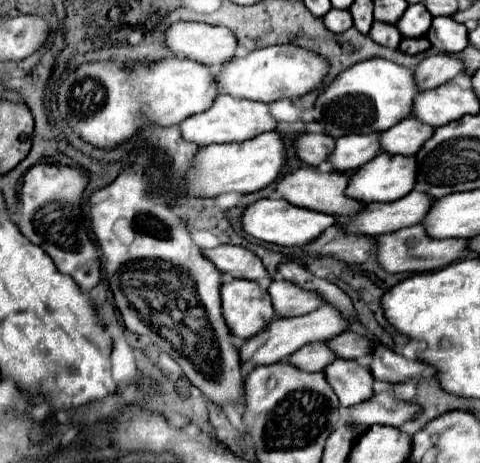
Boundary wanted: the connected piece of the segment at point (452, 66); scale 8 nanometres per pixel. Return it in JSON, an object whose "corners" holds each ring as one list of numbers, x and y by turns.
{"corners":[[432,55,422,59,414,69,414,83,420,91,438,87,440,83,446,83,454,79,458,73,464,71,464,65,454,55]]}

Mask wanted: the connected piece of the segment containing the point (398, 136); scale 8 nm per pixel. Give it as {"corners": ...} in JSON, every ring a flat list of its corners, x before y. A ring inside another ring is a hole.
{"corners":[[408,117,380,133,380,147,384,147,384,151,390,155,416,155,416,151,432,133,434,127]]}

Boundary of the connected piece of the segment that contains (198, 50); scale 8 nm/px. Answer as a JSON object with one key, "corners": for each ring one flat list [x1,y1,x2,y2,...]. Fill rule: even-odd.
{"corners":[[172,23,166,29,166,45,180,59,220,67,236,55,236,37,228,27,206,23]]}

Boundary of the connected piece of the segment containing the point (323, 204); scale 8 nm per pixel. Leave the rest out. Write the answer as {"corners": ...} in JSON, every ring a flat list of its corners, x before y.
{"corners":[[298,167,294,171,288,171,276,185,276,193,286,199,292,205,306,207,312,211,328,213,328,215,356,215,362,207,360,201,354,201,346,197,344,189,348,185,348,177,344,173,322,173,318,167]]}

